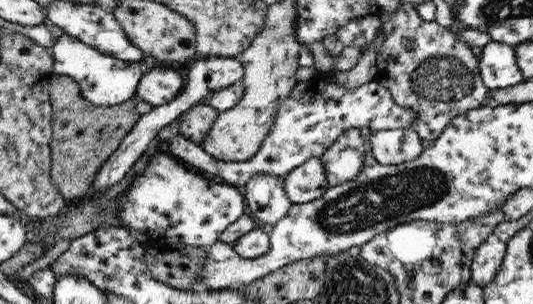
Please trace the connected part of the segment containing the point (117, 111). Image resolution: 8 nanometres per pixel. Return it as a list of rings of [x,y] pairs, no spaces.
[[[60,74],[55,75],[52,82],[50,82],[50,99],[54,109],[53,181],[64,198],[76,202],[84,196],[91,195],[92,181],[94,181],[96,173],[99,173],[104,162],[118,149],[128,132],[140,120],[142,115],[136,110],[136,104],[139,100],[133,96],[128,101],[120,103],[120,105],[100,107],[86,101],[80,95],[80,89],[74,79]]]

